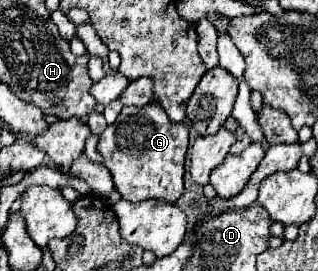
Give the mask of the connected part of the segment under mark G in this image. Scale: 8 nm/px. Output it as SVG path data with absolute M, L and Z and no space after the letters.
M158 103L144 107L124 107L118 119L104 129L98 141L98 151L104 157L104 167L112 173L118 193L130 203L144 199L160 199L176 203L184 189L184 157L188 149L188 127L172 123Z

